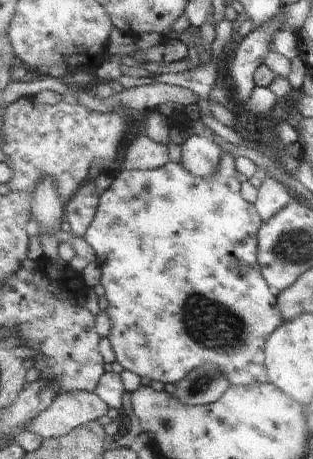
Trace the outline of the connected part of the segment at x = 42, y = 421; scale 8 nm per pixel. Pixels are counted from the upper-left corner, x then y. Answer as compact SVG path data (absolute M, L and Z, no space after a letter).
M72 391L56 396L54 403L36 419L32 419L24 431L42 435L43 439L68 435L75 427L97 421L108 415L110 406L96 392Z

